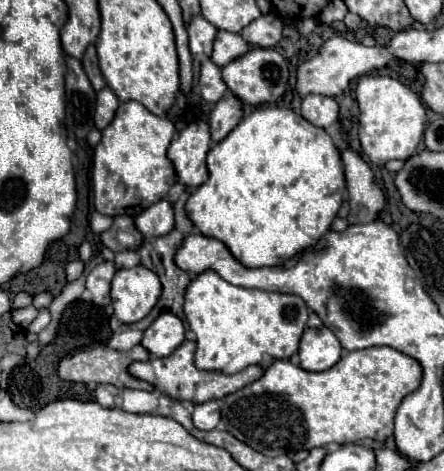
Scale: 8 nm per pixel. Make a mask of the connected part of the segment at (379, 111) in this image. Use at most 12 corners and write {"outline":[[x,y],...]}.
{"outline":[[388,75],[356,85],[360,145],[374,165],[416,153],[428,115]]}

